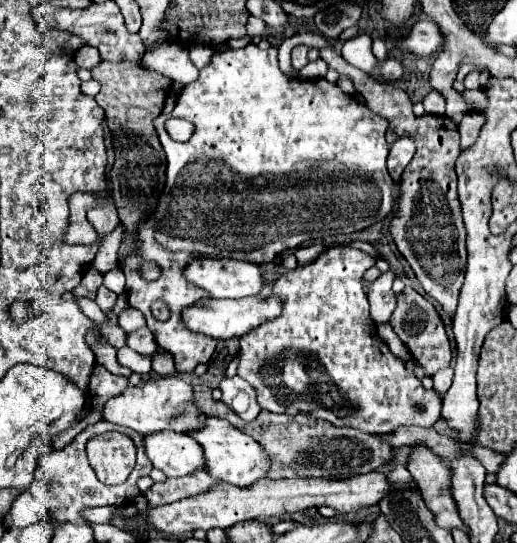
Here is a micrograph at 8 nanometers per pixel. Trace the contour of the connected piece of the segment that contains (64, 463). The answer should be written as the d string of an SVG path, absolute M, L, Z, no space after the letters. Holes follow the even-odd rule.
M99 421L95 425L85 427L67 447L49 453L43 461L41 467L45 471L45 477L49 479L49 497L47 497L47 511L51 513L55 525L63 525L63 523L73 523L73 525L89 525L89 521L83 519L83 511L89 507L103 507L103 505L127 505L129 501L133 501L137 495L141 495L139 487L137 487L137 479L143 475L149 475L149 471L153 469L153 465L149 463L145 449L141 447L141 435L137 431L129 431L127 427L117 427L105 421ZM105 431L119 431L123 435L129 435L137 447L137 465L133 469L133 473L129 475L129 479L121 485L107 485L101 483L93 471L93 467L89 465L87 453L85 453L85 441L105 433Z

